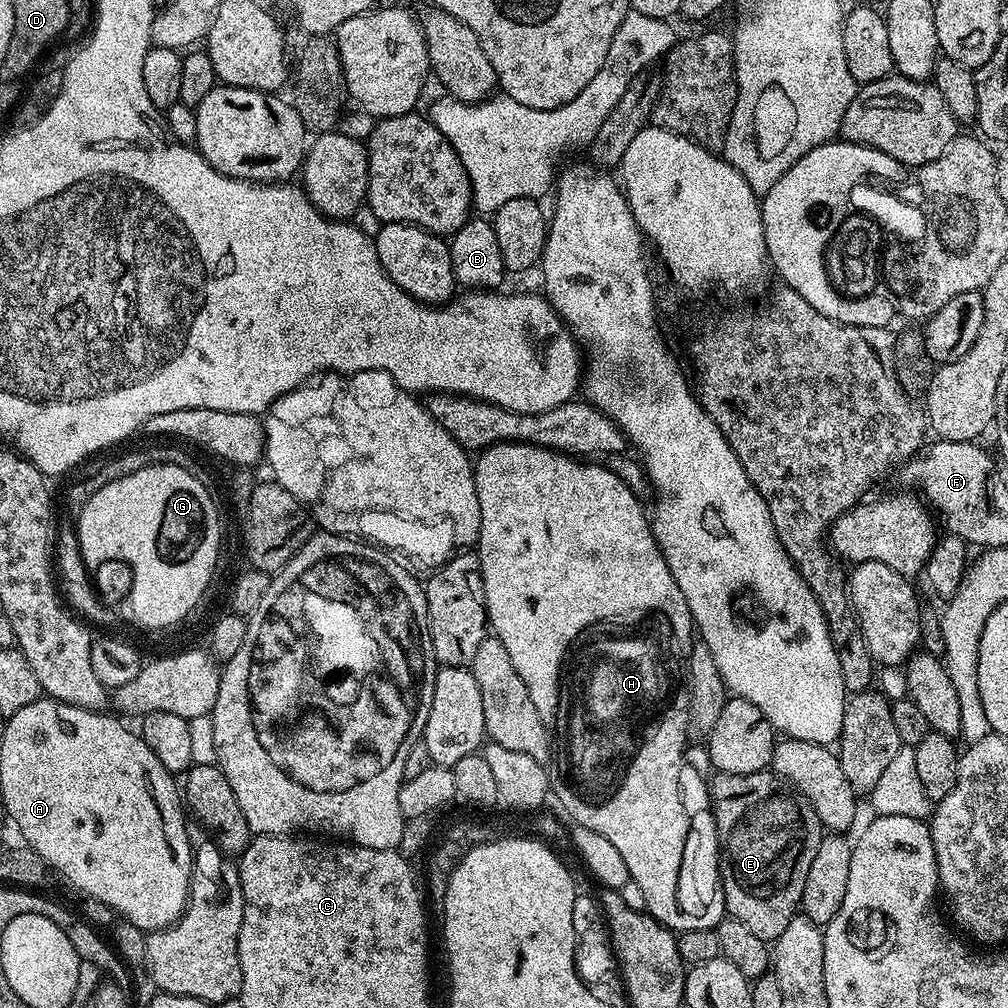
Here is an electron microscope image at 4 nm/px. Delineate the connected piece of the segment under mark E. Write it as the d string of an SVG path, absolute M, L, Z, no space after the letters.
M771 770L754 774L716 772L713 777L710 795L720 839L724 911L731 919L743 922L758 938L774 942L797 915L806 874L810 874L810 862L814 862L825 829L818 814L810 807L801 807L797 797Z

